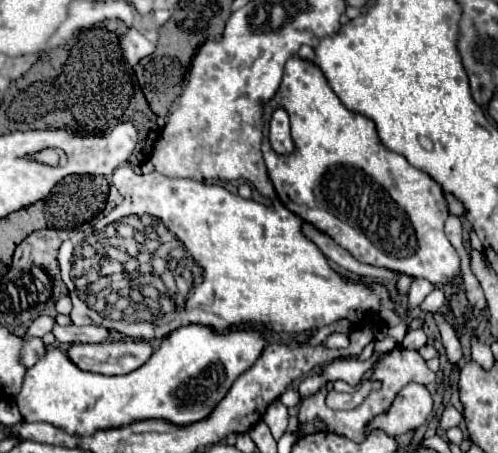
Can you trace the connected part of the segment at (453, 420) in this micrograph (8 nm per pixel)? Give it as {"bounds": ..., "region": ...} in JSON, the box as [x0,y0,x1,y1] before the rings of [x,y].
{"bounds":[440,406,462,430],"region":[[[448,406],[444,412],[442,412],[442,418],[440,418],[440,426],[444,430],[452,428],[452,426],[458,426],[462,422],[462,414],[454,408],[454,406]]]}

